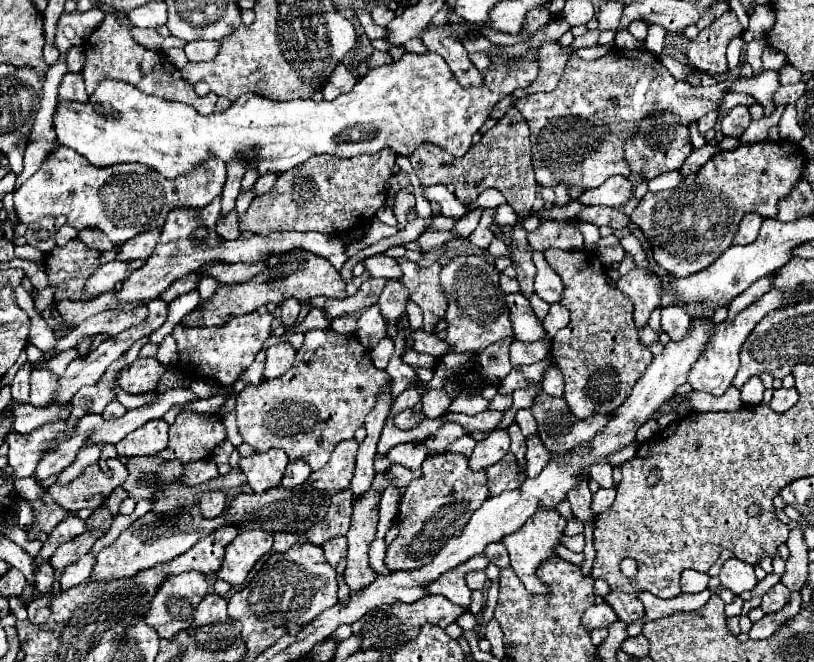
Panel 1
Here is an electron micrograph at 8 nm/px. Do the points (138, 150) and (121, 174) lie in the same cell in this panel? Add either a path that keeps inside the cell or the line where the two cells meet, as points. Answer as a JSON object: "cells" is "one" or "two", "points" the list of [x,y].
{"cells":"two","points":[[85,159],[91,165],[100,168],[123,163],[146,165],[167,179]]}

